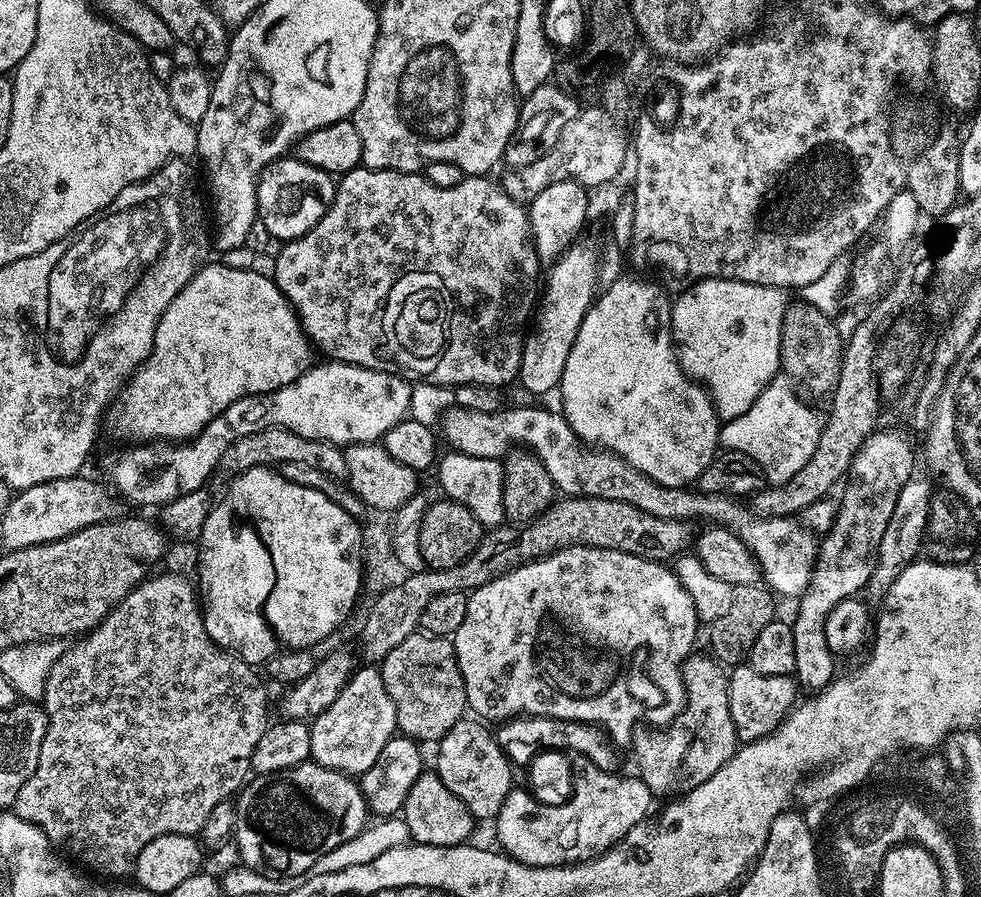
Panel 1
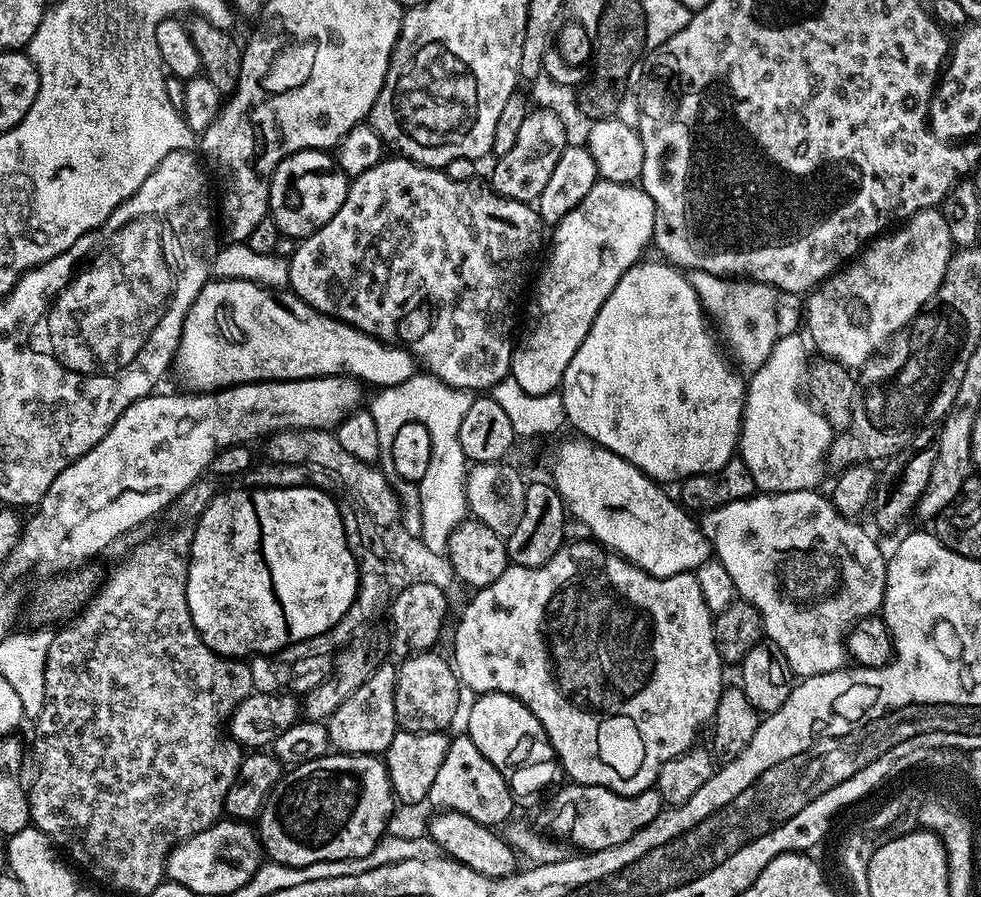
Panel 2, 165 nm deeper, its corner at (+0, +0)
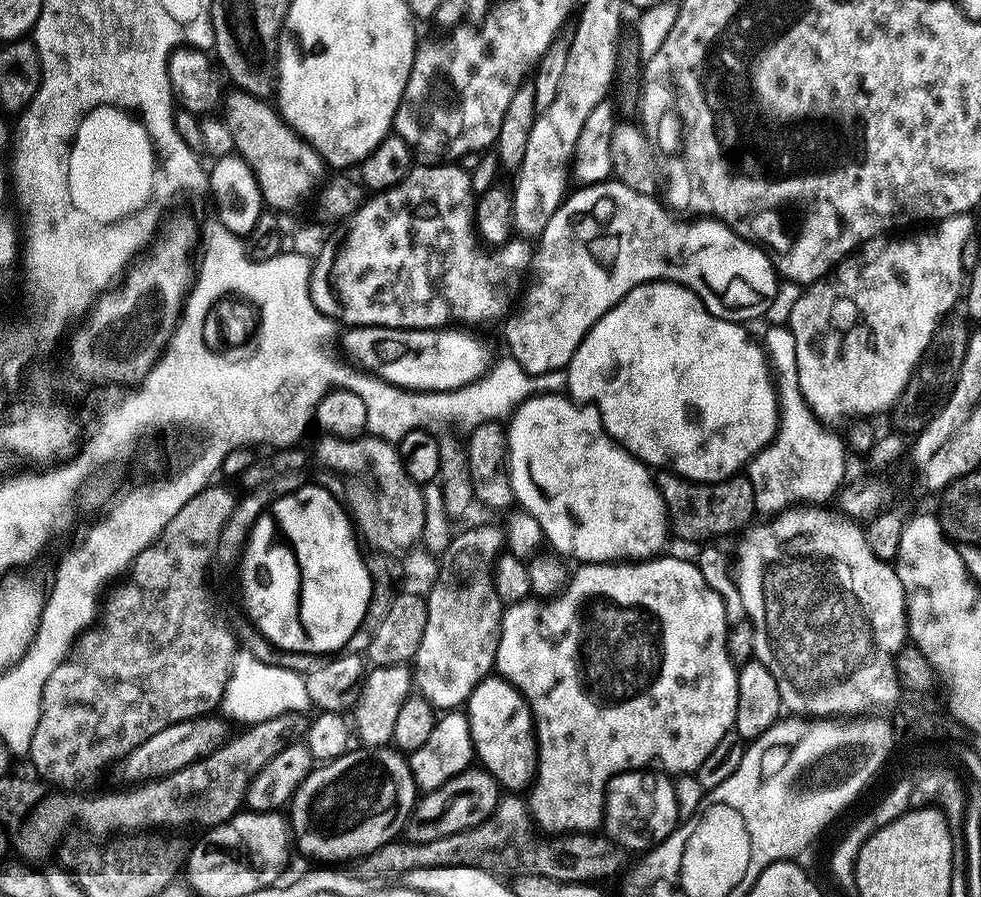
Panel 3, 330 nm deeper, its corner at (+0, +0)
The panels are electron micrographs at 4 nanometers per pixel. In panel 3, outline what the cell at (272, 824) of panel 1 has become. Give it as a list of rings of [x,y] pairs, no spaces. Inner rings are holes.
[[[360,746],[357,749],[357,752],[356,749],[349,750],[349,752],[342,754],[338,758],[313,767],[312,773],[306,778],[306,782],[302,782],[302,786],[298,786],[298,790],[293,794],[290,803],[287,805],[286,819],[290,825],[290,836],[294,841],[295,851],[297,848],[302,855],[309,856],[312,862],[338,862],[334,860],[356,860],[359,856],[360,859],[368,857],[374,850],[386,846],[405,831],[406,825],[412,815],[412,810],[418,803],[418,789],[412,777],[410,766],[407,759],[395,747]]]

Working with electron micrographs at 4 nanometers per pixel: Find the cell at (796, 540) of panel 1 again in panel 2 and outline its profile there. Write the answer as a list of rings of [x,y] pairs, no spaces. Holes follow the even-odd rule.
[[[803,488],[797,492],[757,494],[746,500],[730,502],[726,506],[709,508],[703,513],[704,520],[702,519],[704,536],[712,543],[715,559],[720,560],[722,566],[726,566],[726,571],[730,573],[730,578],[734,578],[734,586],[739,599],[750,601],[760,611],[760,617],[764,619],[764,636],[771,641],[775,651],[782,657],[789,673],[796,678],[839,672],[846,664],[846,641],[849,632],[860,620],[877,615],[884,607],[886,570],[888,569],[885,553],[880,553],[875,538],[860,525],[860,522],[847,520],[842,514],[838,514],[831,499],[827,495],[819,496],[818,493],[819,491]]]

